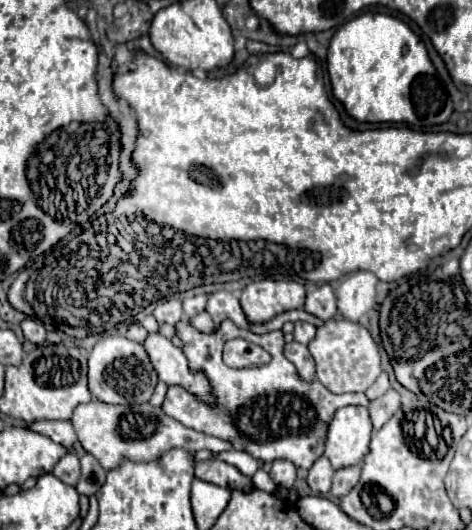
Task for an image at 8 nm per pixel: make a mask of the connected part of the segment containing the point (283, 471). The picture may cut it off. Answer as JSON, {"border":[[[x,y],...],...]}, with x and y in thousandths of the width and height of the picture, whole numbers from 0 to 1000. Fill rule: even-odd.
{"border":[[[578,870],[574,881],[574,904],[591,915],[591,919],[621,919],[625,911],[625,896],[629,896],[629,881],[617,870]]]}

